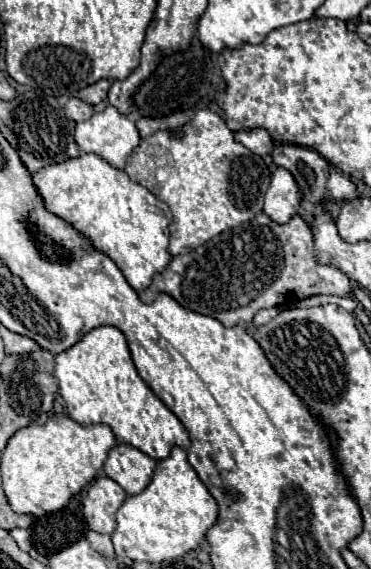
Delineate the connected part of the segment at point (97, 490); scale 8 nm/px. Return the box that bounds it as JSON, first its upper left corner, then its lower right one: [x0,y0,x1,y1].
[82,477,126,533]

